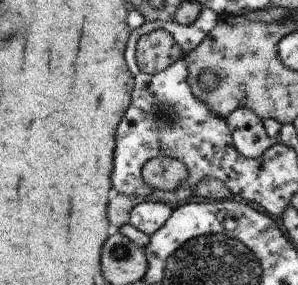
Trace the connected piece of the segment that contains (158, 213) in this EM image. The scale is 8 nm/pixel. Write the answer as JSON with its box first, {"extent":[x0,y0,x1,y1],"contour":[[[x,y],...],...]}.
{"extent":[129,202,172,235],"contour":[[[143,202],[131,211],[129,223],[146,235],[158,233],[169,221],[172,209],[162,202]]]}

